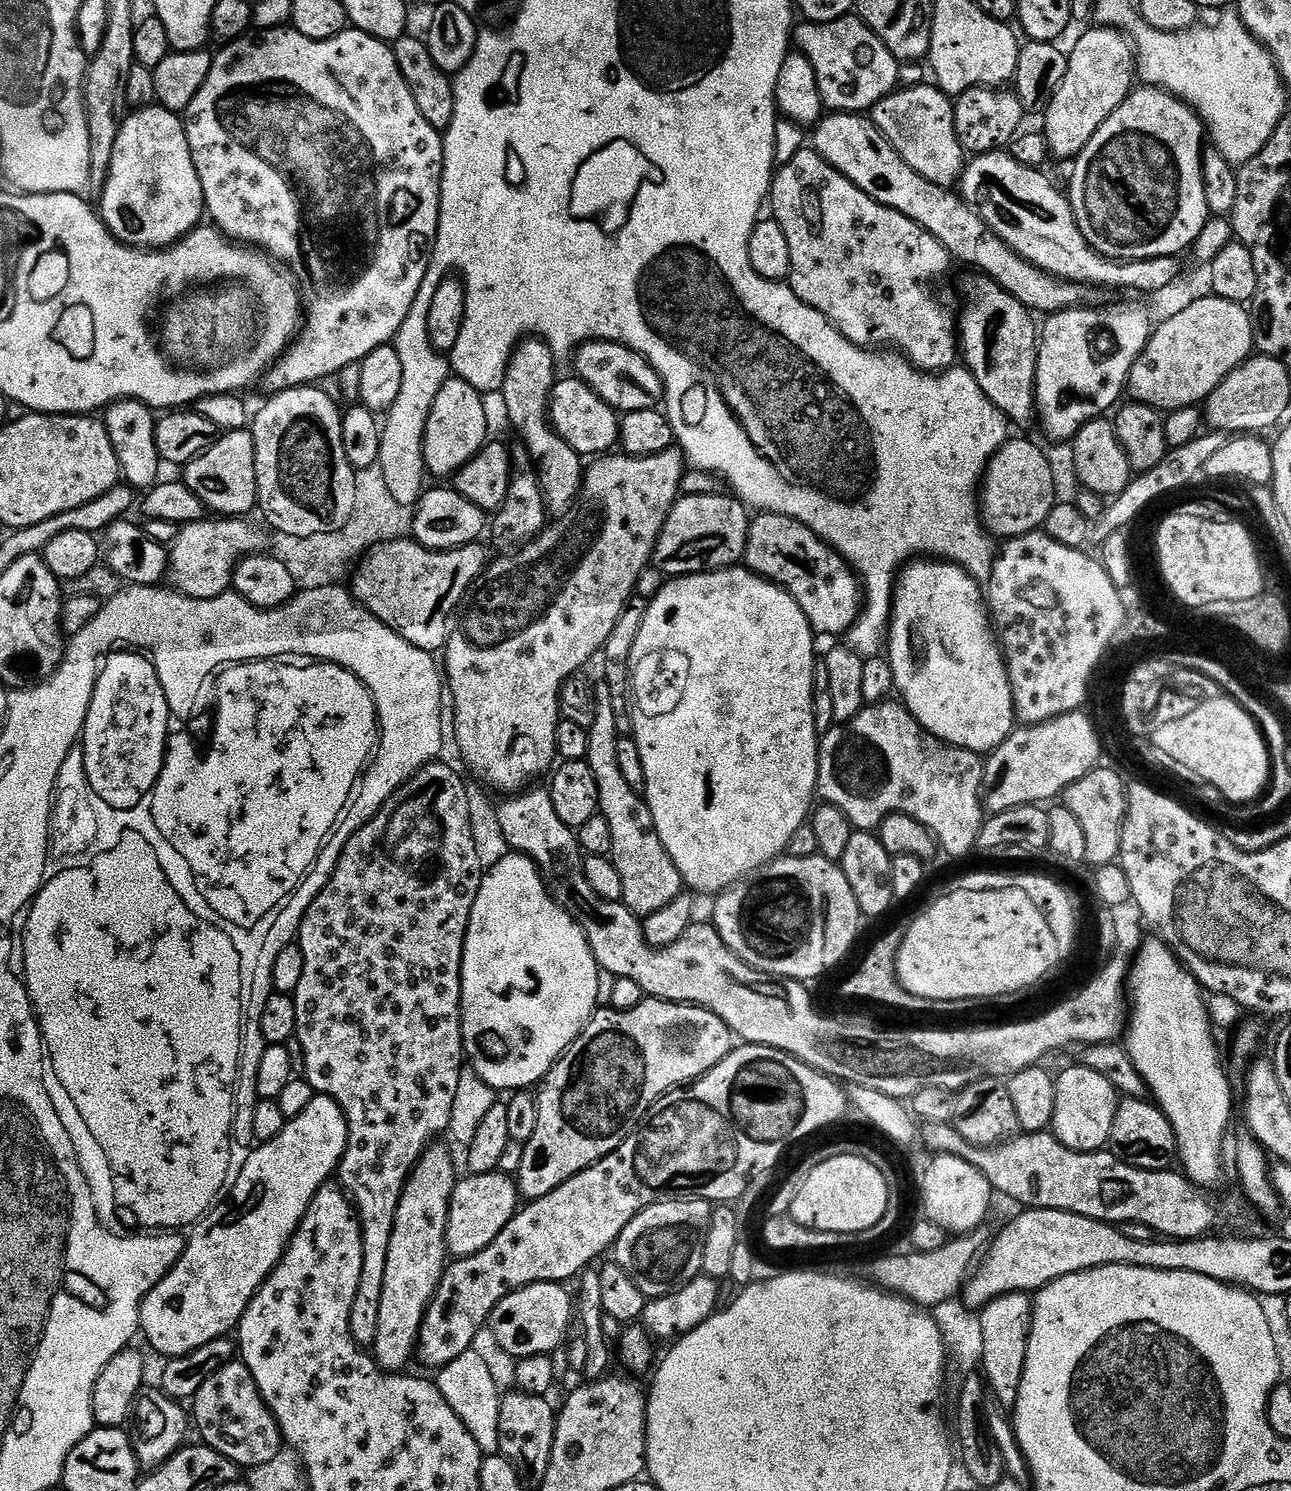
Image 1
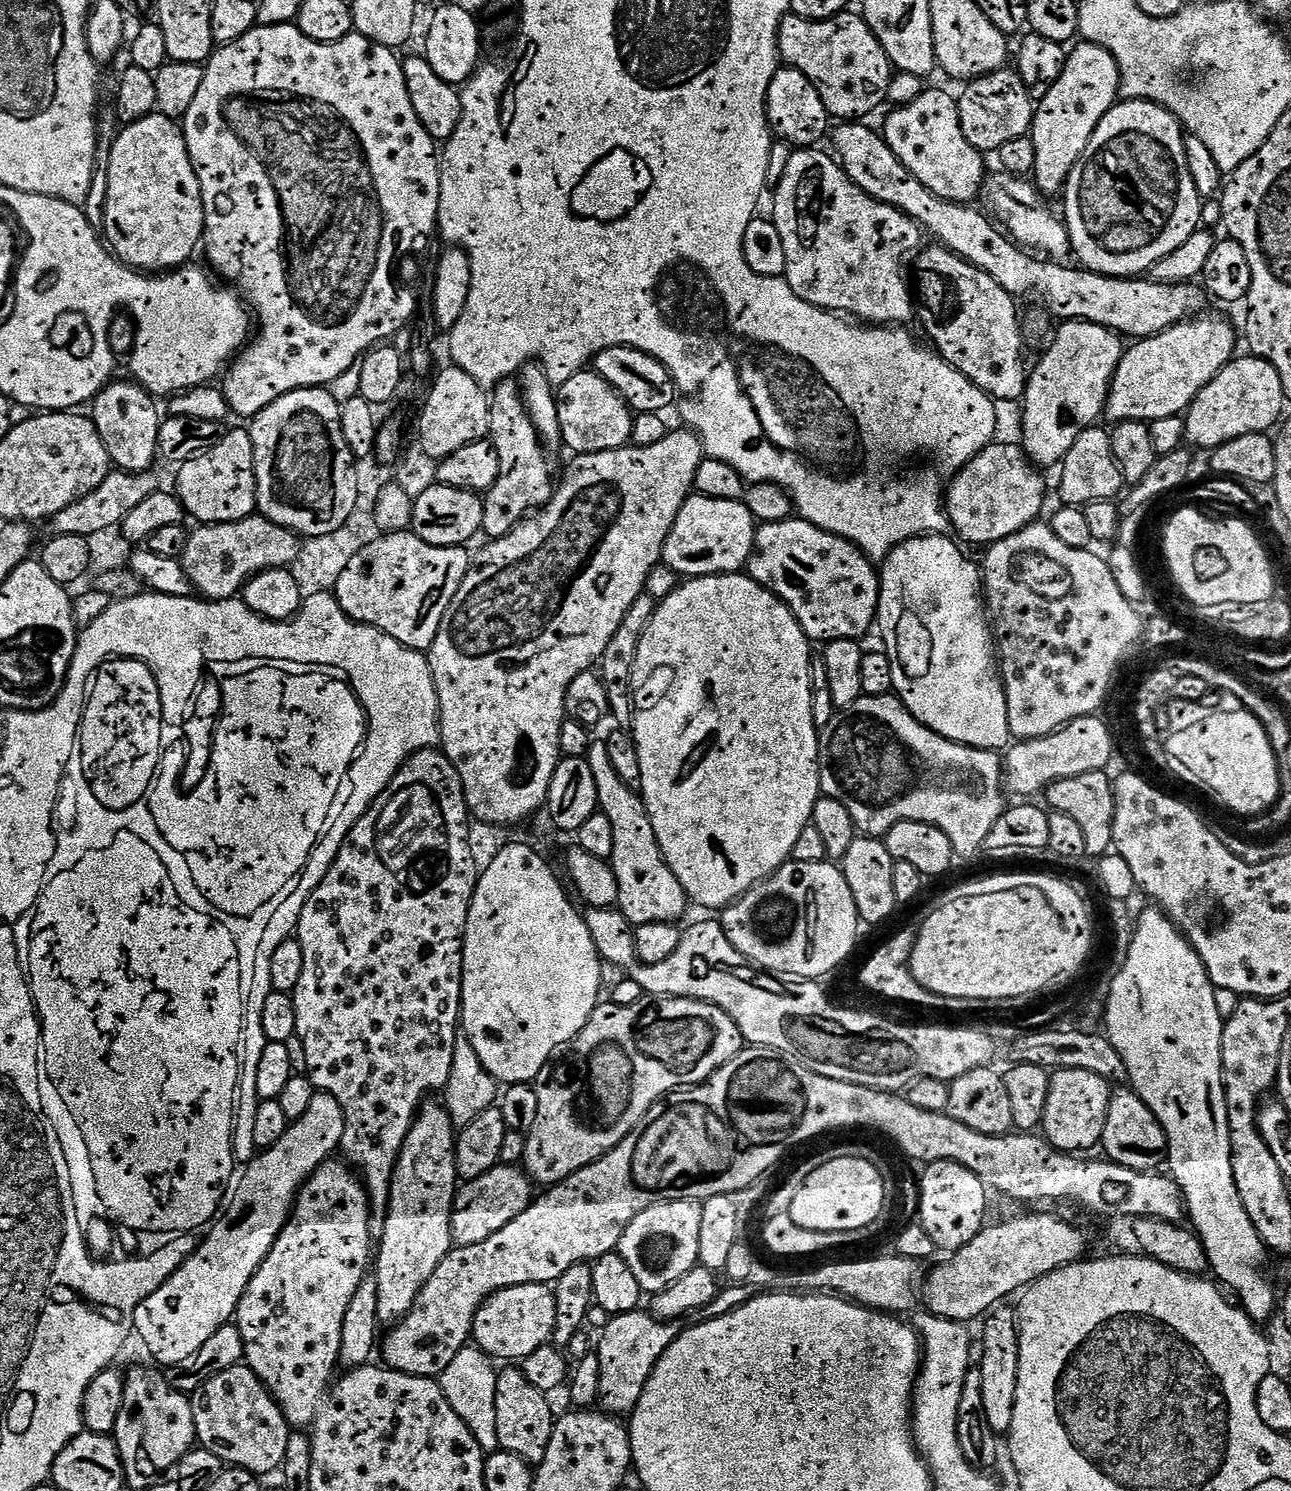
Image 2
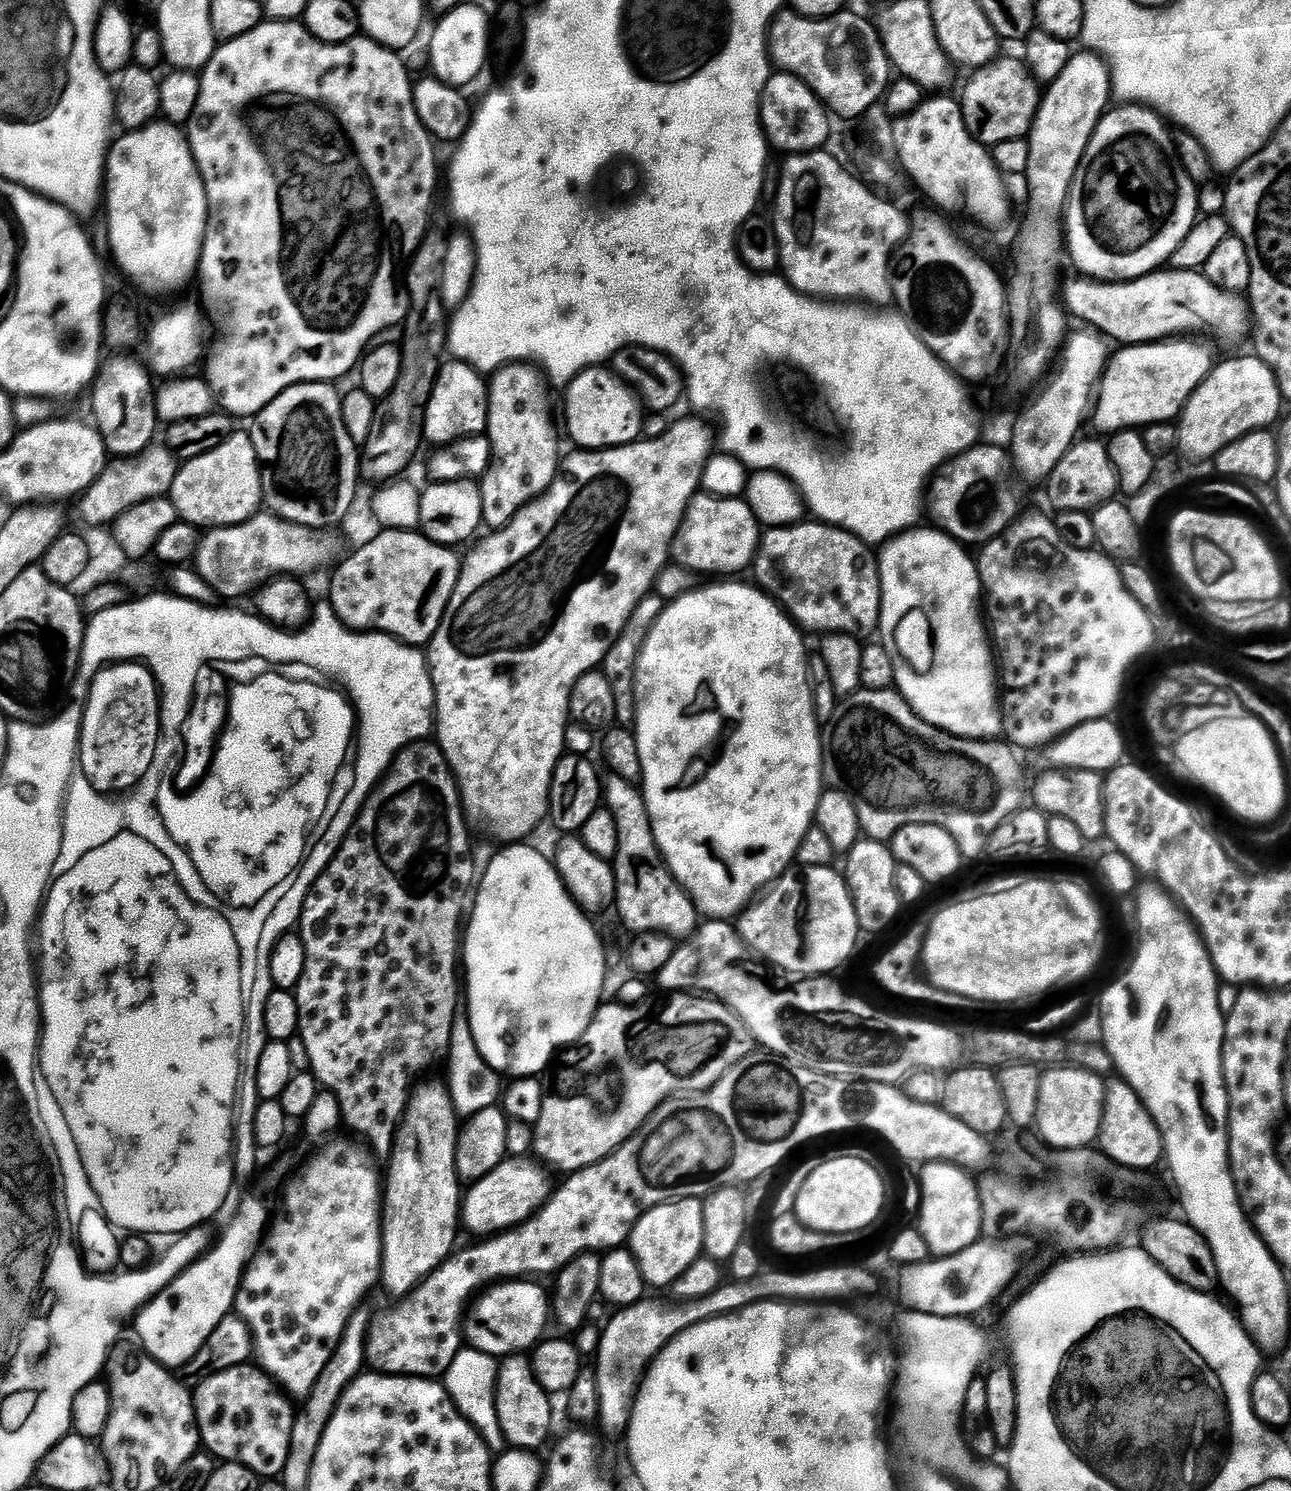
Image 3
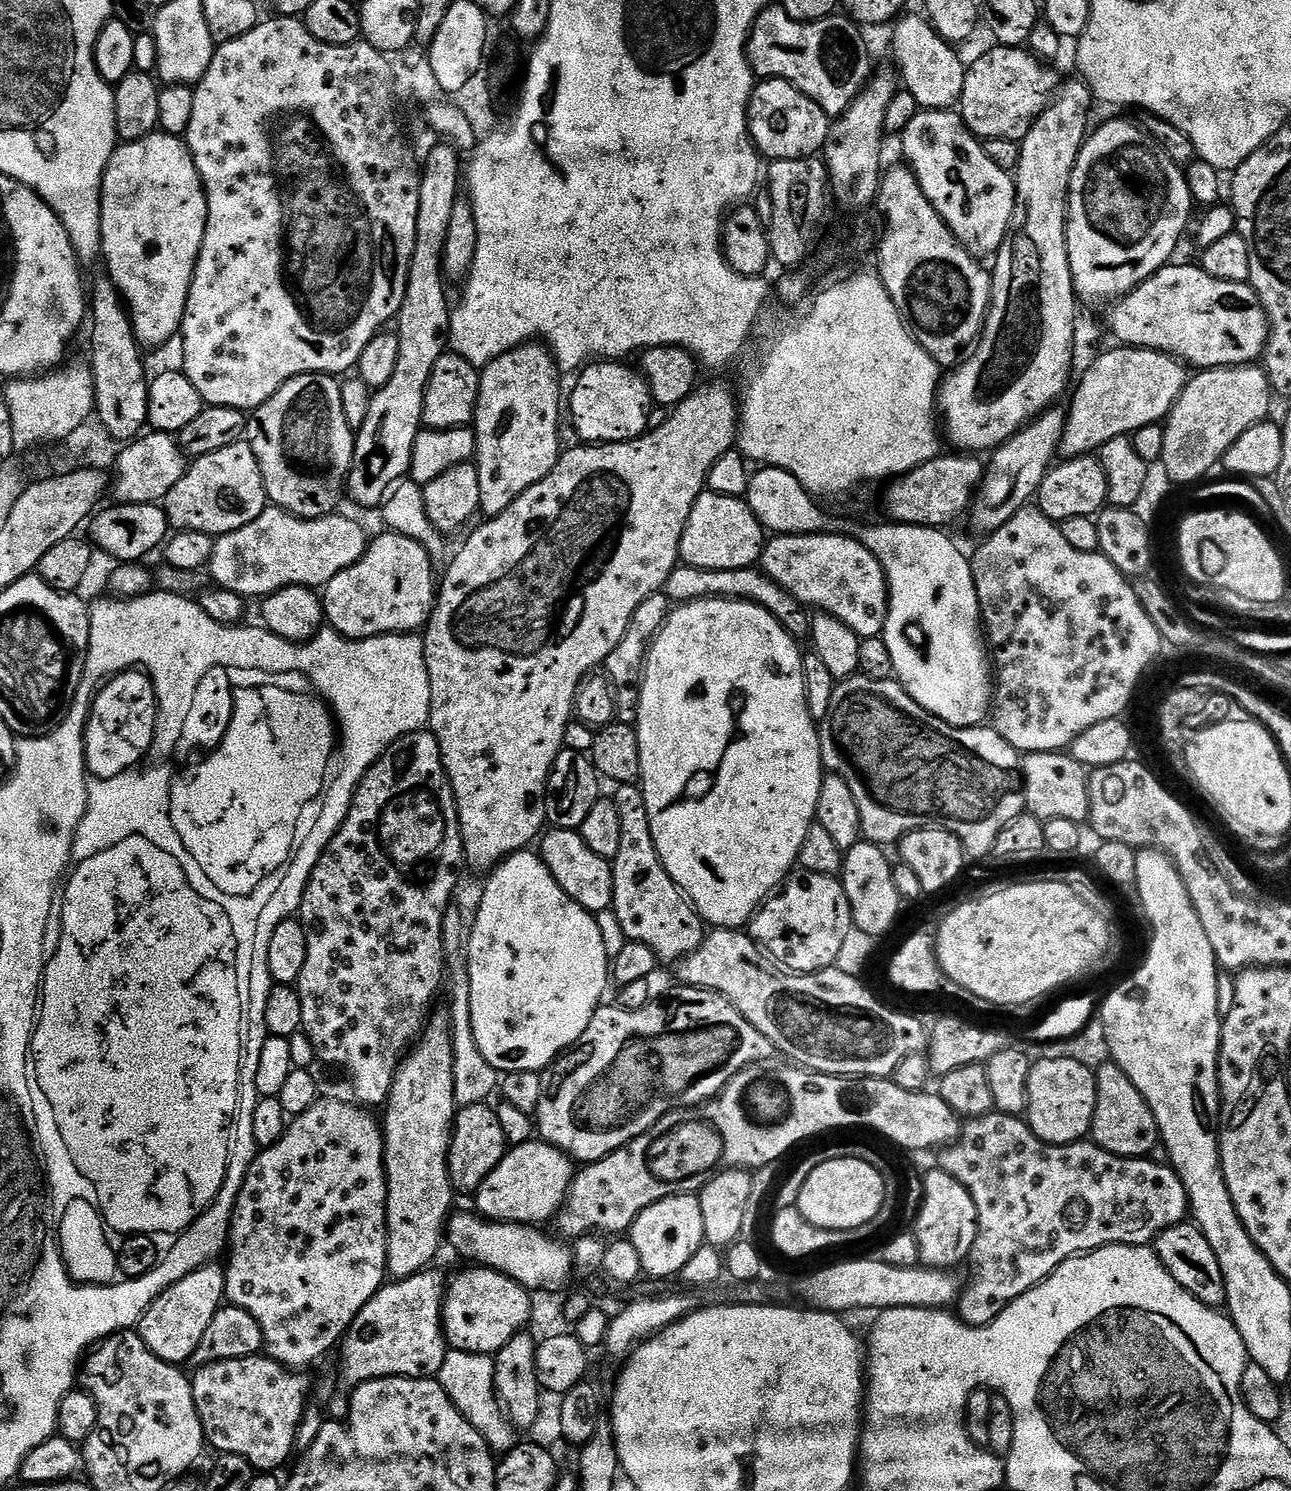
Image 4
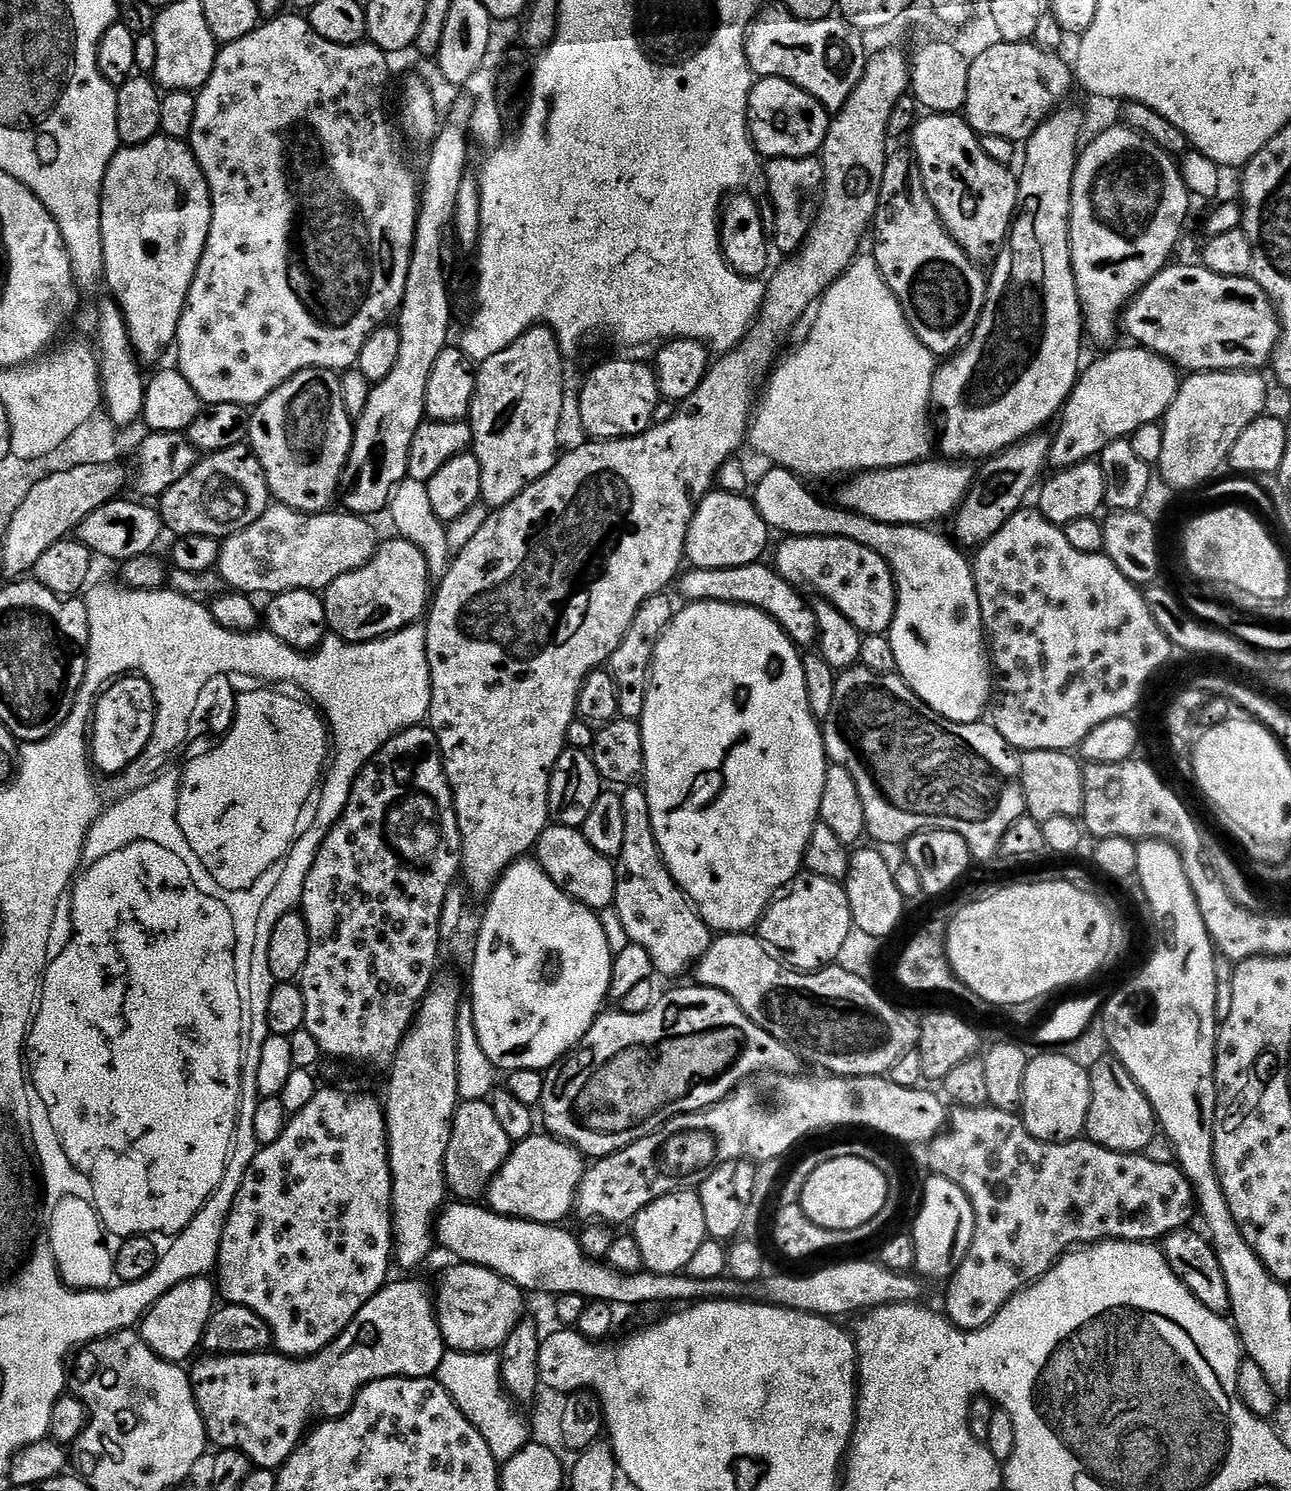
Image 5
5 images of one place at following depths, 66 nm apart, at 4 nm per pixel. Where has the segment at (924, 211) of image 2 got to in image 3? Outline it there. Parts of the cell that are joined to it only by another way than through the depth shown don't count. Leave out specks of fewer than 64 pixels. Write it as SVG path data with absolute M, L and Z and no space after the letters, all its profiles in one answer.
M1157 270L1137 280L1105 282L1091 278L1065 279L1062 284L1062 304L1069 317L1081 320L1081 325L1095 330L1109 341L1117 340L1117 345L1151 344L1169 338L1180 338L1187 328L1201 324L1210 335L1224 344L1232 344L1250 332L1250 304L1241 293L1227 292L1214 286L1204 277L1203 271L1182 272L1179 270Z

